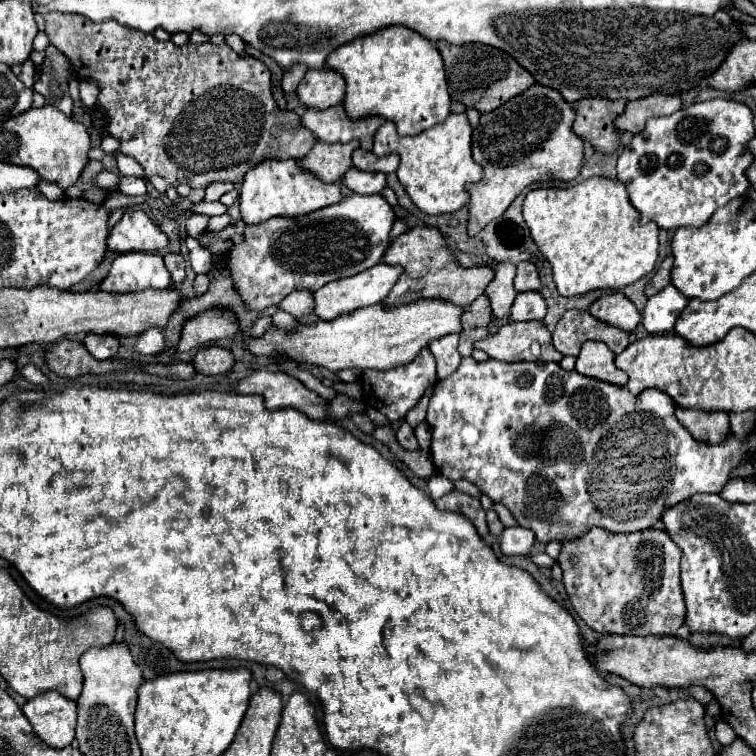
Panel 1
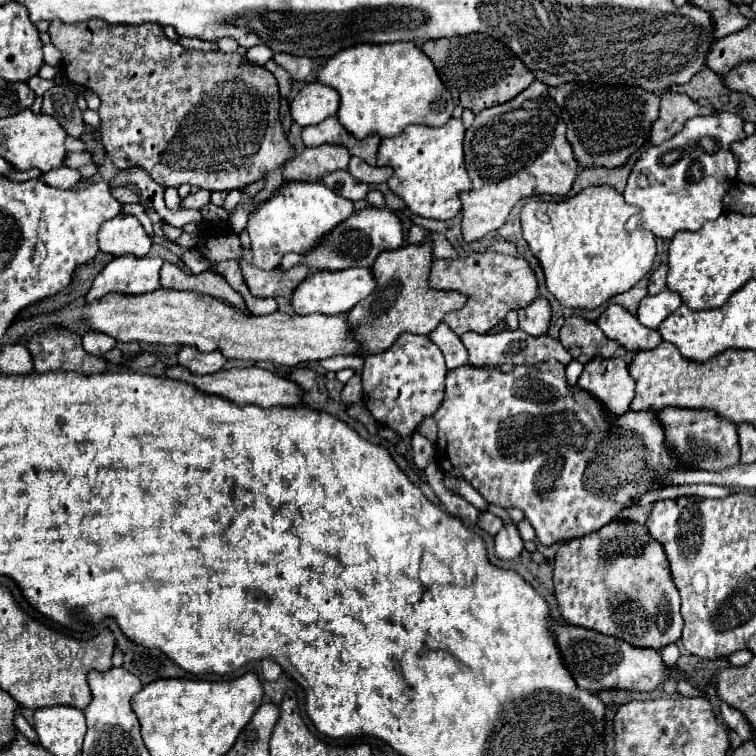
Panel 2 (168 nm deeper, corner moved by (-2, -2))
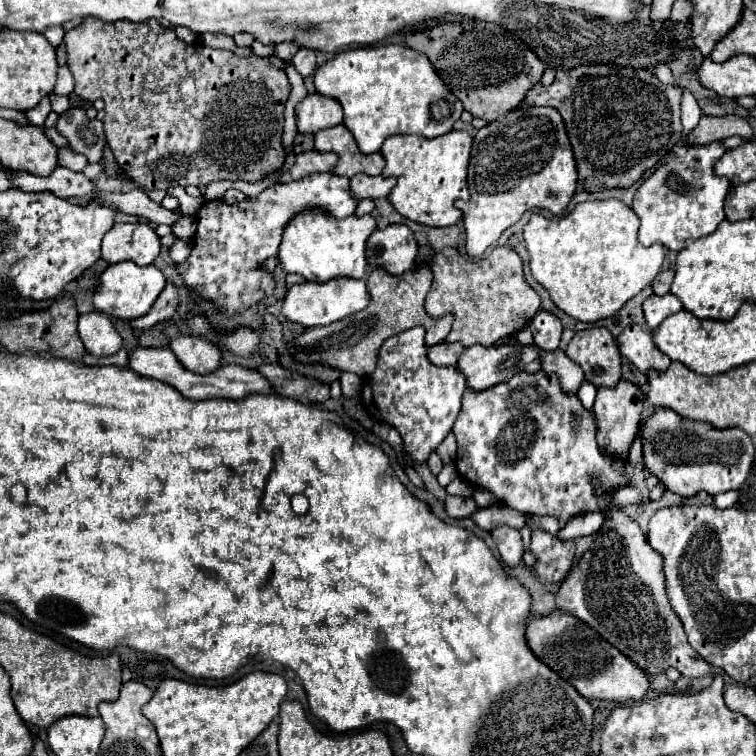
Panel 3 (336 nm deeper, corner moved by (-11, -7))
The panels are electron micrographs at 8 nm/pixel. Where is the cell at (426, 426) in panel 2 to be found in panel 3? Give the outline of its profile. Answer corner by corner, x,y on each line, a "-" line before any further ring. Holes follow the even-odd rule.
449,434
437,448
437,454
441,456
441,460
445,464
453,464
455,462
455,452
457,452
457,442
455,442
455,436

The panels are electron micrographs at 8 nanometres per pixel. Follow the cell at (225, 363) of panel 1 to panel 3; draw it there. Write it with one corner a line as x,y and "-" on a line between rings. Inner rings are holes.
181,334
169,340
171,350
175,352
177,360
195,374
211,374
221,366
221,352
209,340

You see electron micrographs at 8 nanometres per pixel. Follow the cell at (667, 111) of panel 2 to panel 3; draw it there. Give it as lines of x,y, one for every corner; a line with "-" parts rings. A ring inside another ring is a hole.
703,116
699,126
691,132
691,142
697,144
711,144
717,140
725,140
729,136
741,136
745,140
753,138
753,130
747,120
741,116
721,116
721,118
709,118

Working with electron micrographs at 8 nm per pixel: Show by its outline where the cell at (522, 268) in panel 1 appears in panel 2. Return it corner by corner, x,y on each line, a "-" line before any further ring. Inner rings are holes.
472,253
460,259
434,259
430,273
432,287
452,289
468,295
468,303
444,317
446,325
456,333
464,335
466,331
488,333
500,321
504,321
510,309
526,307
538,297
538,281
530,263
522,257
508,257
500,253

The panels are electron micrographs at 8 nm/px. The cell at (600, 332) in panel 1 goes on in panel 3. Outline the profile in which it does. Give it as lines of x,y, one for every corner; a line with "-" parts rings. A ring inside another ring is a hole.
607,328
577,332
565,354
583,368
585,380
595,388
613,388
621,380
621,354

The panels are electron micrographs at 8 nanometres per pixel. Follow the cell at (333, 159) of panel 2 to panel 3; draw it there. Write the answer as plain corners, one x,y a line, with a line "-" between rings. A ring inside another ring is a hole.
311,150
311,152
303,152
303,154
297,154
295,158
295,164
283,172
277,182
293,182
293,180
301,180
313,172
331,172
331,168
335,166
337,162
337,154
331,154
331,152
317,152
317,150

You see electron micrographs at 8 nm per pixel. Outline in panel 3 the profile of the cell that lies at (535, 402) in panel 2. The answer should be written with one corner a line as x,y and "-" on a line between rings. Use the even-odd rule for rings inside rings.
517,372
511,380
501,382
489,390
473,392
471,388
463,394
461,412
453,424
457,438
457,460
459,474
473,486
481,486
493,492
503,504
523,512
525,516
557,516
565,526
573,516
585,512
599,512
595,484
599,482
605,490
617,490
625,486
625,466
609,456
603,456
595,442
595,420
593,414
583,408
579,398
563,394
559,390
559,378
545,374

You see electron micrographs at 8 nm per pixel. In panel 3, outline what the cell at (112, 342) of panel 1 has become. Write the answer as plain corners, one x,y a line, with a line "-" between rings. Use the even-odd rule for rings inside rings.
87,312
79,316
79,336
93,356
109,356
121,350
121,336
113,322
101,312

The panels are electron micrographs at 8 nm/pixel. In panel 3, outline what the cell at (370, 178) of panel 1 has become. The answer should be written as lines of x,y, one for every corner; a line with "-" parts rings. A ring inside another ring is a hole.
311,174
289,184
273,184
255,198
245,198
237,204
209,200
197,212
197,232
189,258
175,264
183,276
183,284
201,300
209,300
229,316
241,314
247,308
261,304
273,296
275,276
261,270
261,264
277,256
281,234
287,224
305,210
323,210
333,218
347,218
355,212
357,202
351,200
349,180
335,174

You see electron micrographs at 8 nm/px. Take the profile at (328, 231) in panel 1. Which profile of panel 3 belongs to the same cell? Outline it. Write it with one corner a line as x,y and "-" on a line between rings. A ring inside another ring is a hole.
389,224
377,228
369,238
369,266
385,268
389,274
403,274
413,268
417,242
405,224

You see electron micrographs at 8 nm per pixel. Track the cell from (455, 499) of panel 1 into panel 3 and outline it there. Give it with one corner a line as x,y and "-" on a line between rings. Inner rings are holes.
447,496
445,498
445,512
451,518
469,518
471,512
475,512
477,504
473,498
461,498
461,496

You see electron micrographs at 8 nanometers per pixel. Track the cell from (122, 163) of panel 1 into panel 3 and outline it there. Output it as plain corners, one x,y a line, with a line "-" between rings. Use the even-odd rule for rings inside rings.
181,186
170,188
166,191
166,194
175,196
179,200
180,209
187,216
195,216
203,203
202,197
189,196

